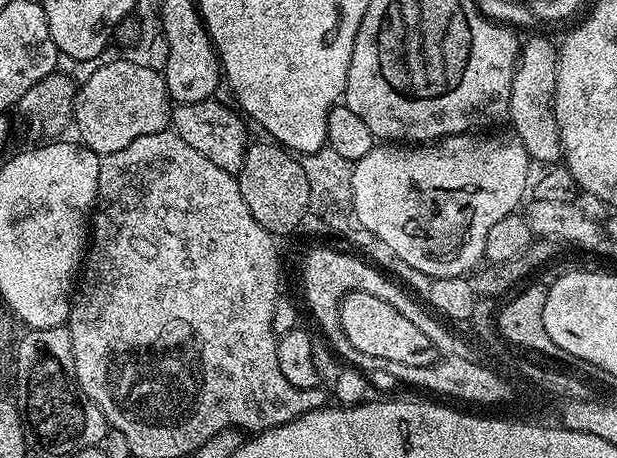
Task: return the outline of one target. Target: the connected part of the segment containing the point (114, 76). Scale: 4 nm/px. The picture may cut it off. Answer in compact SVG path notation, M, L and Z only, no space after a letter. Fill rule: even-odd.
M115 57L111 62L99 67L95 74L80 84L75 97L73 125L77 127L80 142L93 150L98 156L114 154L120 148L137 139L139 135L153 135L166 132L172 124L173 101L166 87L164 74L154 70L146 63L135 63L121 57Z

